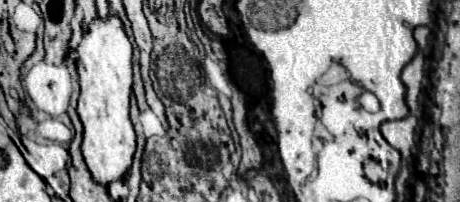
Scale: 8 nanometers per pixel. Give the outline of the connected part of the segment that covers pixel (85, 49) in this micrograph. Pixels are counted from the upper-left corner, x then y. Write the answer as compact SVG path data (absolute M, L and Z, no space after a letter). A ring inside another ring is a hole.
M108 16L106 20L96 18L78 46L78 56L78 116L84 126L82 154L92 180L108 186L116 180L126 180L136 152L136 134L130 120L132 44L124 34L122 22L112 16Z

